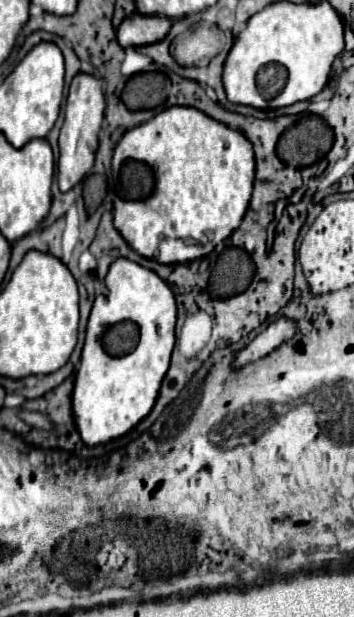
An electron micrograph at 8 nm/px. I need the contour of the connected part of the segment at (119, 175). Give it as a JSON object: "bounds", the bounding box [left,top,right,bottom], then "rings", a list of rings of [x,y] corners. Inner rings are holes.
{"bounds":[113,107,255,265],"rings":[[[193,107],[163,109],[153,119],[129,129],[115,147],[113,177],[119,185],[119,195],[113,201],[115,227],[131,249],[147,259],[171,265],[205,257],[241,223],[253,191],[253,171],[255,151],[245,133]]]}

